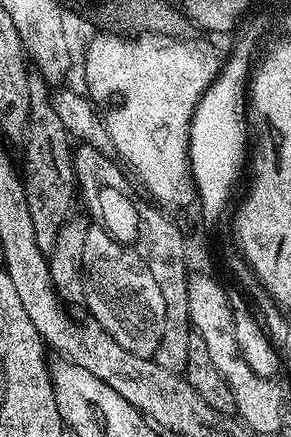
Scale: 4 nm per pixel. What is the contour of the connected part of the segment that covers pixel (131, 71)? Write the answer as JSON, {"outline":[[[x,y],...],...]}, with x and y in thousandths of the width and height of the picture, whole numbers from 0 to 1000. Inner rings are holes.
{"outline":[[[354,69],[316,87],[278,137],[285,174],[299,181],[296,208],[316,231],[344,233],[409,217],[409,240],[361,256],[395,357],[454,396],[464,391],[478,400],[481,416],[505,428],[529,460],[588,476],[643,476],[674,465],[670,410],[656,396],[656,272],[759,153],[759,128],[739,121],[735,105],[670,89],[598,92],[577,82],[502,78],[426,82]]]}

